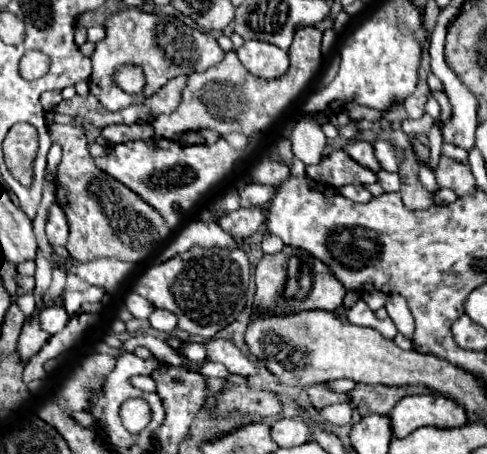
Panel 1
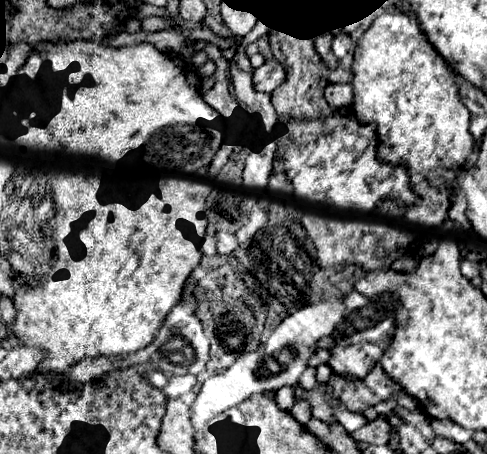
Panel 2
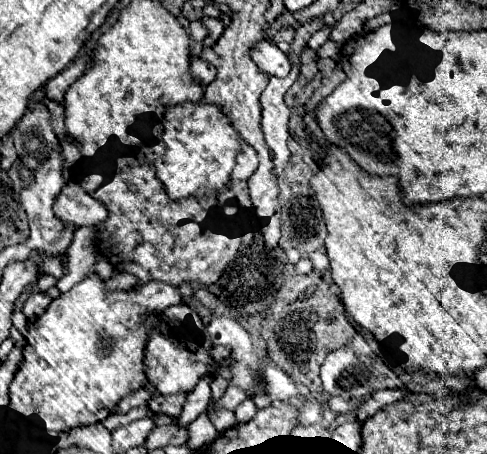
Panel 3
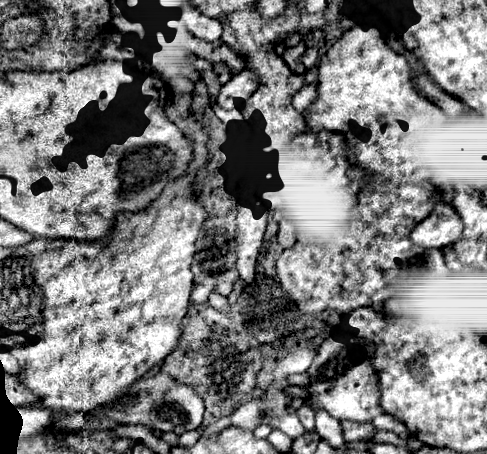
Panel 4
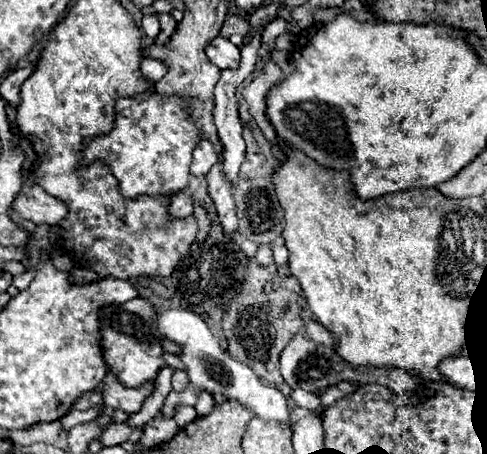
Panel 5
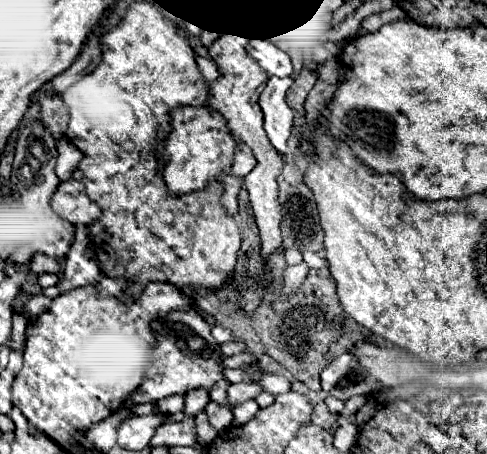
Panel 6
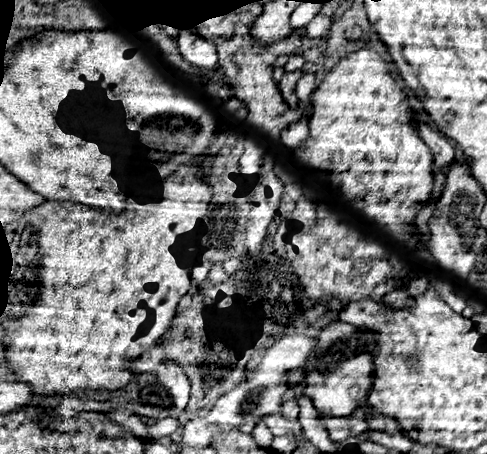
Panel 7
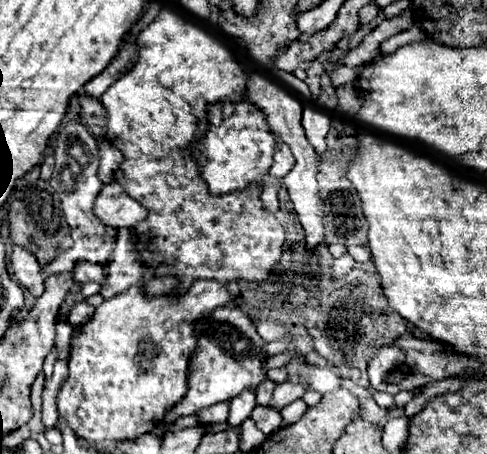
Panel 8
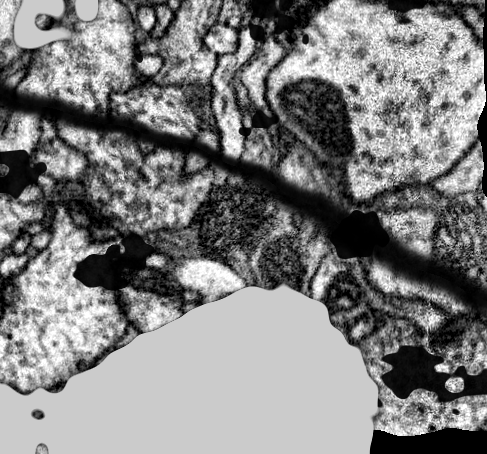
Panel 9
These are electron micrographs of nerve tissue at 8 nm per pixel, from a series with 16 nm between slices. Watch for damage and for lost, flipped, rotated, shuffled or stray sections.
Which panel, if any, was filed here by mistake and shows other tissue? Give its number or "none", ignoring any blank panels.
1

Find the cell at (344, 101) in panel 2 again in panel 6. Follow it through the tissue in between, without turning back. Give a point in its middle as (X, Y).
(209, 70)

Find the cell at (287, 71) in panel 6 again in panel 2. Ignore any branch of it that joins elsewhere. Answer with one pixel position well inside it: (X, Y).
(269, 77)

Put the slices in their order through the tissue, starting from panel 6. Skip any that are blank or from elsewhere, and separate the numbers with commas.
6, 8, 4, 3, 7, 5, 9, 2

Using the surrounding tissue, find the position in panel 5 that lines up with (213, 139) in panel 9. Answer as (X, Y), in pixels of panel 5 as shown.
(213, 150)

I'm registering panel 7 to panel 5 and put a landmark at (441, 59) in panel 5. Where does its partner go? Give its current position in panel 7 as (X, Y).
(46, 70)

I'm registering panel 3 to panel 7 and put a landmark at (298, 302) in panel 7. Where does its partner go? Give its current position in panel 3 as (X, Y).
(222, 287)

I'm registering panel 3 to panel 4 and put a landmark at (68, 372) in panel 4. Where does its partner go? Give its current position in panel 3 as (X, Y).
(454, 332)

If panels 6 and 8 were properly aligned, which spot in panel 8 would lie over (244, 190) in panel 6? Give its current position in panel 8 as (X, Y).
(284, 189)

